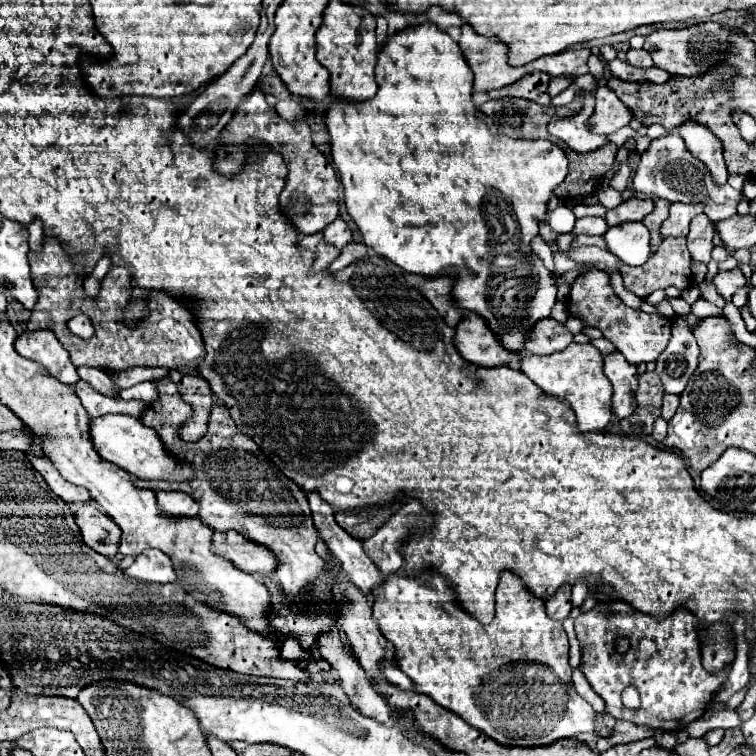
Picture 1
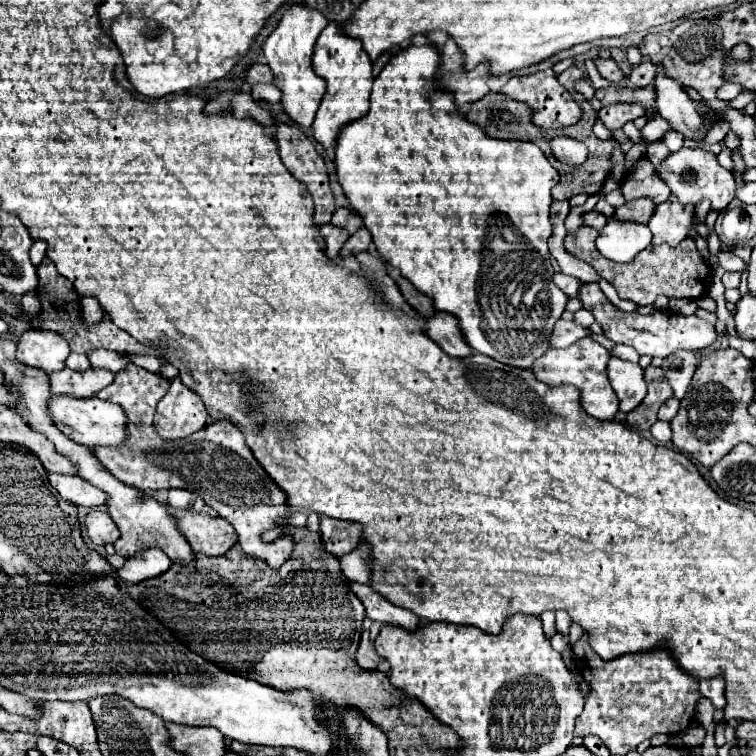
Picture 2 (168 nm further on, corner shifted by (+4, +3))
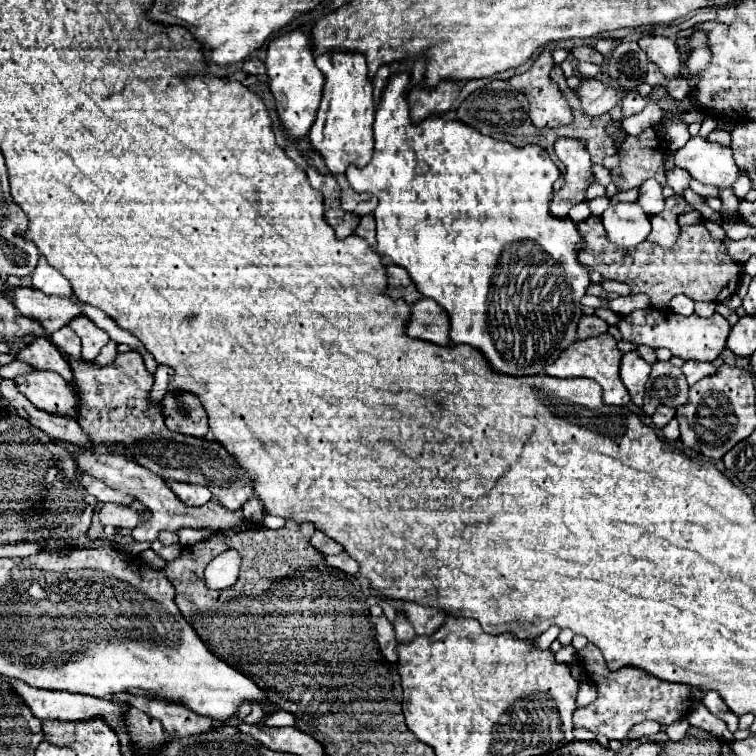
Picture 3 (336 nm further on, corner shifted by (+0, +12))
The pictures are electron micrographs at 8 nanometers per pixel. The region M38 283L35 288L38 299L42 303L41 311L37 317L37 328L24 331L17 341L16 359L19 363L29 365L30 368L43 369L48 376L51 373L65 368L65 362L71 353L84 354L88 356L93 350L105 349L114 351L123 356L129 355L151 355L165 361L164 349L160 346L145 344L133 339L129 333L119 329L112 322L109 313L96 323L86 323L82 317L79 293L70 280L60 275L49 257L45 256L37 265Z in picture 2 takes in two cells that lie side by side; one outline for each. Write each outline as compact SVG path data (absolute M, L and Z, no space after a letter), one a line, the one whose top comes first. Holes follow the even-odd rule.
M45 256L37 265L38 283L35 288L38 293L38 299L42 303L41 311L37 317L38 328L49 331L56 331L68 343L71 353L84 354L88 356L93 350L105 349L105 351L114 351L123 356L129 355L151 355L165 361L164 349L160 346L145 344L133 339L129 333L119 329L112 322L109 313L105 312L104 317L96 323L86 323L82 317L82 309L80 308L79 293L70 280L60 275L49 257Z
M31 328L24 331L17 341L16 359L19 363L29 365L30 368L43 369L48 376L51 373L65 368L65 362L70 355L68 343L56 331L49 331L37 328Z

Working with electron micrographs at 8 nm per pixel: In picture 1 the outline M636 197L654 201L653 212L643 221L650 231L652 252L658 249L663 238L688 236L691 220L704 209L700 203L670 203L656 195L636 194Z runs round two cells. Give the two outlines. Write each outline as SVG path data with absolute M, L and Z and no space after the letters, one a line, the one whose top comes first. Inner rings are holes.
M636 194L636 197L638 199L650 199L654 201L653 212L651 212L643 221L643 224L645 224L646 228L649 228L650 231L651 251L653 252L657 250L658 246L661 244L662 237L660 236L660 225L662 225L666 218L668 218L671 203L658 198L656 195Z
M671 203L669 216L660 225L662 239L688 236L691 220L703 213L703 209L704 206L700 203Z

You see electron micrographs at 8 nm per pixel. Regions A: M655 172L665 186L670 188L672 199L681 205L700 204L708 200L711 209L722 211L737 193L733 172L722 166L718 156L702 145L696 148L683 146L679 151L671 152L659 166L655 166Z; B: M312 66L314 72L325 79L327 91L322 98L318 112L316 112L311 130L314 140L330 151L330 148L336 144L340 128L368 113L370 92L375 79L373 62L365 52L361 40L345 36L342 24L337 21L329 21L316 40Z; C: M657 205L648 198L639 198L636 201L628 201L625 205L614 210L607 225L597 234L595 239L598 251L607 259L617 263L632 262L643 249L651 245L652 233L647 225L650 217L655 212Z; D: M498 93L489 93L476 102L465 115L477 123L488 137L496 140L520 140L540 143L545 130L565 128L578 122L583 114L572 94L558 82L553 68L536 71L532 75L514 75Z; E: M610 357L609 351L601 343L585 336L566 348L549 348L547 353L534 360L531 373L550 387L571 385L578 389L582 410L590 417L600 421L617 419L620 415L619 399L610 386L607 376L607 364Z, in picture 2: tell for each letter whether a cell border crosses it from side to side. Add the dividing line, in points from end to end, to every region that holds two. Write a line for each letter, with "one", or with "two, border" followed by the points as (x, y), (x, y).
A: one
B: one
C: two, border (610, 219), (628, 221), (646, 224)
D: two, border (498, 92), (522, 101), (531, 112), (530, 119), (544, 130)
E: one

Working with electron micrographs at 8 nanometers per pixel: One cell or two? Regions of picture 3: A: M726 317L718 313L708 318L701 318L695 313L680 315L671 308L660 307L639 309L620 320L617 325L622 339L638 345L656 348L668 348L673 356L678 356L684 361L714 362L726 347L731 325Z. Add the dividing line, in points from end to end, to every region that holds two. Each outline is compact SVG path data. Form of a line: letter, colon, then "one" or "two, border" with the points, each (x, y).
A: one

